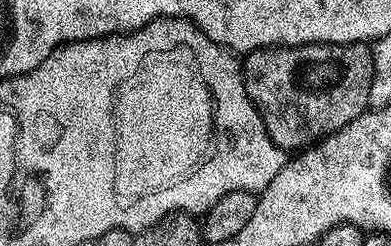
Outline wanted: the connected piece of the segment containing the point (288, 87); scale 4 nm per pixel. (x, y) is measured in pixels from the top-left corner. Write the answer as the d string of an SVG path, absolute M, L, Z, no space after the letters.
M296 44L293 46L258 48L254 52L245 53L244 59L241 61L241 66L248 98L258 108L264 126L268 130L268 138L272 138L272 142L278 148L305 150L317 144L324 137L336 134L336 130L348 126L362 112L370 108L370 87L372 86L372 74L374 73L374 53L366 44Z

